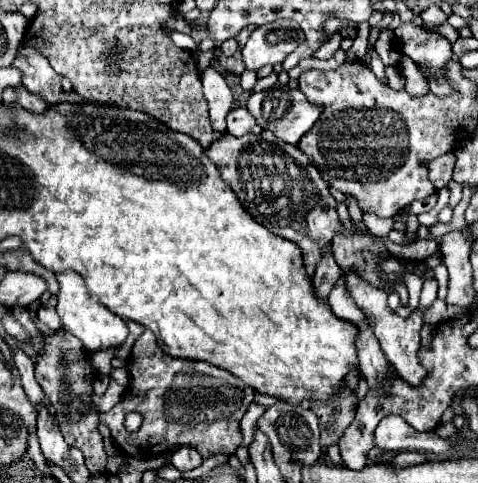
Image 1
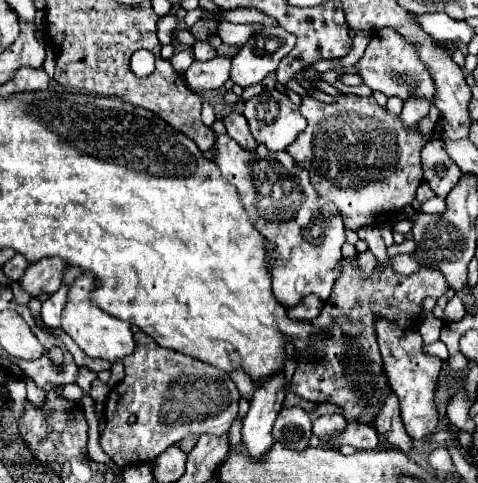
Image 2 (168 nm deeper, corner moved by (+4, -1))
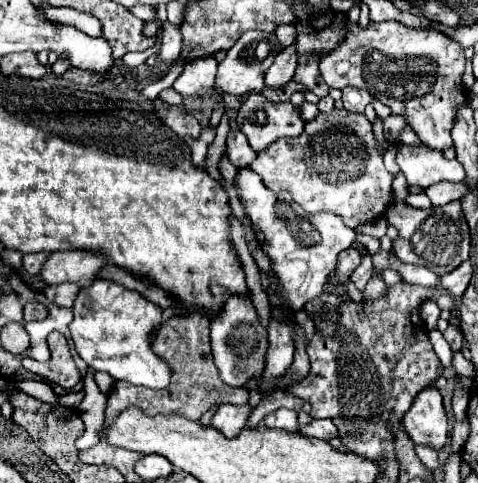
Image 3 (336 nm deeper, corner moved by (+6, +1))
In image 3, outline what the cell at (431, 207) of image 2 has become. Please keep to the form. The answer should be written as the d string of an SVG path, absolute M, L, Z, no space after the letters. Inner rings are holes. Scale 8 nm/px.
M409 194L409 196L405 198L405 204L415 206L415 208L429 208L429 206L433 206L431 200L429 200L425 194Z

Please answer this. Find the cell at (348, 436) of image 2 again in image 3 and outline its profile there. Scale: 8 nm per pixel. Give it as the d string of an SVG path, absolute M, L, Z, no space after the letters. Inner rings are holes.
M311 420L309 424L299 424L299 434L319 438L319 440L337 438L337 430L331 420Z

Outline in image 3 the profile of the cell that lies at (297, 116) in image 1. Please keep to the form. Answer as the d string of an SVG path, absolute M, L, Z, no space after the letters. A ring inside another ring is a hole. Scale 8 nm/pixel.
M251 94L237 112L239 130L247 136L255 152L267 150L277 138L301 134L305 122L291 102L269 102L261 94Z

